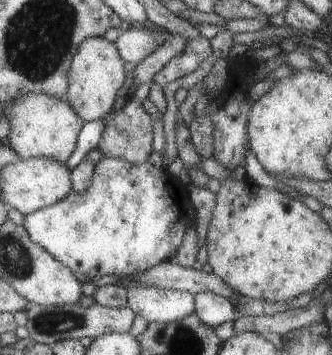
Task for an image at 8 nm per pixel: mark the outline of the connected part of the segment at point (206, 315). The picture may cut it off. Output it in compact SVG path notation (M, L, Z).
M195 293L193 298L194 312L205 325L218 328L222 323L235 318L236 310L233 304L223 296Z

